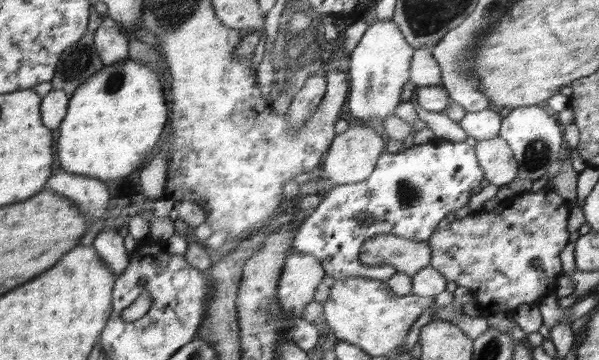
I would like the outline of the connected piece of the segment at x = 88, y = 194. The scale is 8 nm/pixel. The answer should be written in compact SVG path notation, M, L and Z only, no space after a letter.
M60 170L52 179L48 179L48 187L52 191L66 196L78 203L80 211L96 222L110 207L110 195L102 181L90 176Z

